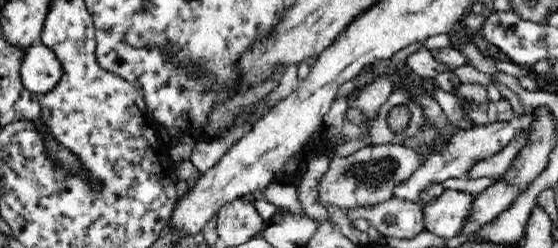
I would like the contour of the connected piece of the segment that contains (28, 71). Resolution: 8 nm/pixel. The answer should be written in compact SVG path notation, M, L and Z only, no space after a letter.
M35 43L25 48L19 77L26 93L42 95L59 83L59 79L63 77L63 66L49 46Z

